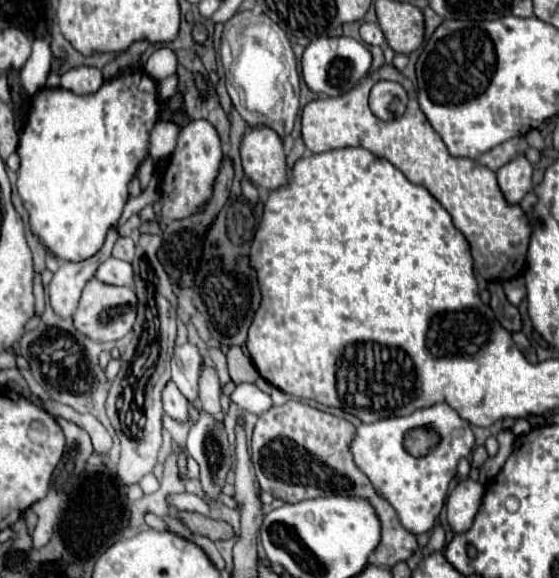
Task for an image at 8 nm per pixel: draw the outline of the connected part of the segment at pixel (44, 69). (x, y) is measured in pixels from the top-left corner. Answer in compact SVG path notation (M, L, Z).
M46 36L42 40L34 40L32 54L20 74L22 86L26 88L26 92L38 92L40 88L44 88L48 72L50 72L50 60L52 60L50 36Z

